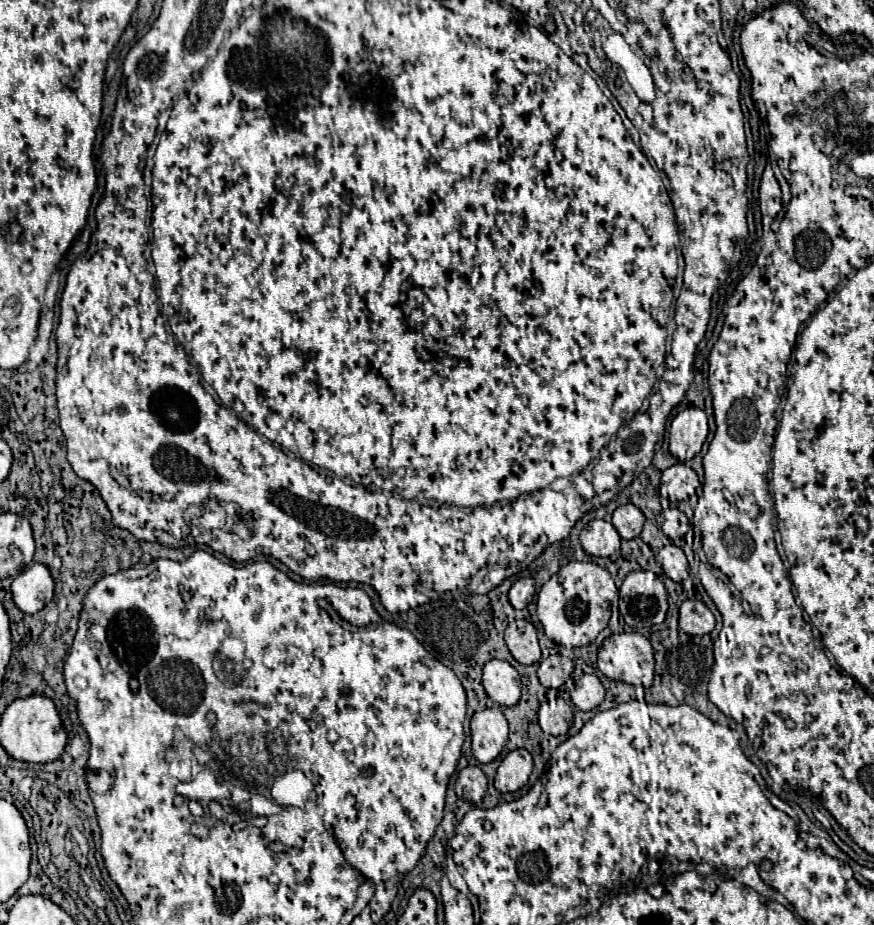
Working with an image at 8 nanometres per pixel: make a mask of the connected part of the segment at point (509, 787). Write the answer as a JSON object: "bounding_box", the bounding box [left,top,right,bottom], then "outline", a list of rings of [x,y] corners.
{"bounding_box":[495,748,533,794],"outline":[[[515,748],[511,750],[499,764],[497,772],[495,772],[495,788],[497,792],[505,794],[505,792],[515,792],[521,786],[527,784],[529,774],[533,768],[533,760],[531,754],[525,752],[523,748]]]}

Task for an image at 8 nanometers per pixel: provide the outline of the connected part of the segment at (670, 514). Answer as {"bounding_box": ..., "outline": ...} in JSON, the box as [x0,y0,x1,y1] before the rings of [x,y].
{"bounding_box":[659,507,691,541],"outline":[[[669,507],[664,510],[659,520],[661,520],[661,530],[672,541],[683,537],[691,526],[686,515],[677,507]]]}

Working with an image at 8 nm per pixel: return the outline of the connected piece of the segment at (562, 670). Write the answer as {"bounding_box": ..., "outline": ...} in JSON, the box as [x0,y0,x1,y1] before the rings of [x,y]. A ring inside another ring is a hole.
{"bounding_box":[537,654,573,688],"outline":[[[555,654],[539,662],[537,676],[539,676],[543,686],[559,688],[569,678],[571,670],[573,670],[573,662],[569,658],[565,658],[565,656]]]}

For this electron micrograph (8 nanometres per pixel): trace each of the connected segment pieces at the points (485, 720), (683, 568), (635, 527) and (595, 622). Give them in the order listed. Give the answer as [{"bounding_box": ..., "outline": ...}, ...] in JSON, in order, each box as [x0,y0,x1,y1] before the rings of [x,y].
[{"bounding_box":[471,708,507,762],"outline":[[[485,708],[471,718],[473,754],[479,762],[491,762],[507,742],[507,720],[499,708]]]},{"bounding_box":[656,544,695,599],"outline":[[[667,544],[659,550],[656,561],[661,564],[665,576],[669,576],[673,582],[685,582],[685,591],[689,594],[689,599],[695,599],[693,581],[689,574],[689,564],[683,550],[674,544]]]},{"bounding_box":[613,504,645,540],"outline":[[[635,504],[619,506],[613,512],[613,526],[617,528],[621,538],[627,538],[627,540],[637,538],[643,530],[643,522],[645,522],[645,516]]]},{"bounding_box":[537,562,617,648],"outline":[[[569,562],[549,582],[543,584],[537,596],[537,616],[543,624],[545,636],[553,642],[575,648],[587,646],[607,626],[611,618],[611,598],[617,586],[611,574],[595,562]]]}]

